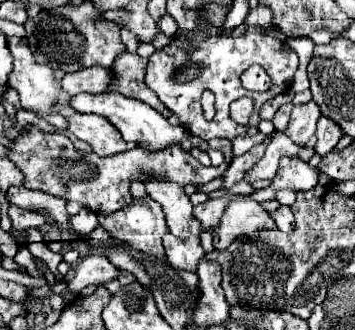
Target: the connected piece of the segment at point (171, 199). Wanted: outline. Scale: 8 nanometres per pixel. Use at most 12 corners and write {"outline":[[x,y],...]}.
{"outline":[[150,178],[148,196],[164,208],[176,238],[202,234],[180,184]]}

